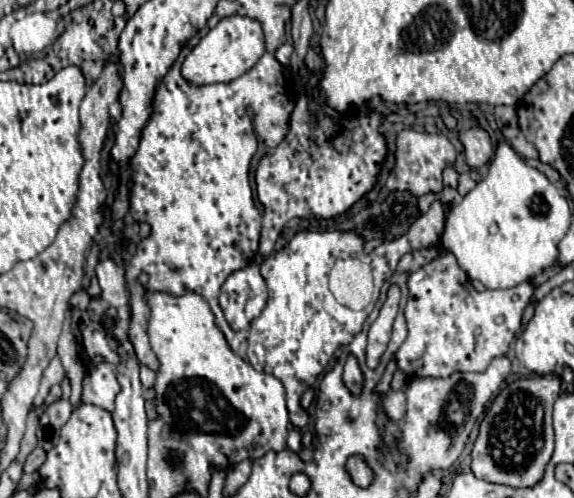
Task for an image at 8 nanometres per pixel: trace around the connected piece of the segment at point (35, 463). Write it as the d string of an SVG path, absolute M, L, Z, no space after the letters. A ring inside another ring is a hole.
M36 447L36 449L28 455L28 459L26 459L24 473L34 473L34 471L38 471L44 461L46 461L46 451L44 451L42 447Z

